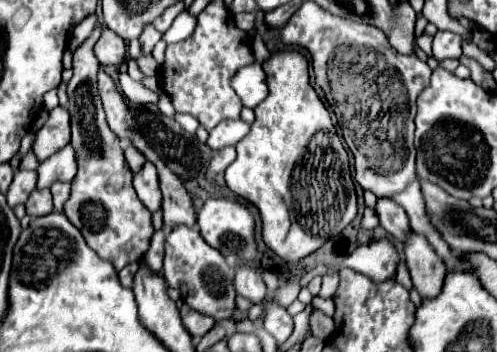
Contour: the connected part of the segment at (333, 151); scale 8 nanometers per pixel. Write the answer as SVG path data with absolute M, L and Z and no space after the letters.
M284 50L284 52L272 52L270 58L262 64L264 72L266 72L266 84L268 84L268 96L266 100L262 100L254 112L256 112L256 118L250 126L250 132L236 144L236 160L226 168L226 184L232 192L240 194L242 198L250 200L258 212L260 212L260 218L262 218L262 238L266 242L266 246L276 252L280 258L284 258L286 262L298 262L302 260L304 256L312 254L314 250L318 250L322 244L326 244L326 240L330 236L336 236L340 234L354 218L356 218L356 188L354 188L354 180L350 176L350 160L348 160L348 152L344 150L342 142L340 142L340 136L336 132L336 126L332 124L332 118L330 118L330 112L326 110L324 102L320 100L320 96L316 94L316 90L312 88L310 84L310 74L308 74L308 58L296 50Z

